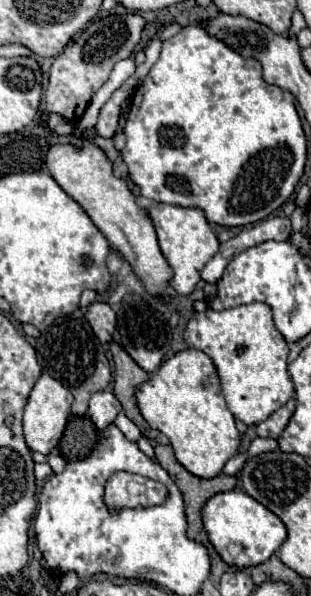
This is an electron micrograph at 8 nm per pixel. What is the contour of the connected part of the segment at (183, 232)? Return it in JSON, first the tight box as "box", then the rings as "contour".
{"box":[148,204,220,296],"contour":[[[154,204],[148,208],[148,214],[156,226],[158,240],[160,240],[160,250],[168,264],[174,270],[174,278],[170,286],[178,292],[188,296],[194,286],[200,282],[200,272],[206,266],[206,262],[218,252],[220,242],[208,224],[204,212],[200,208],[180,208],[172,204]]]}

